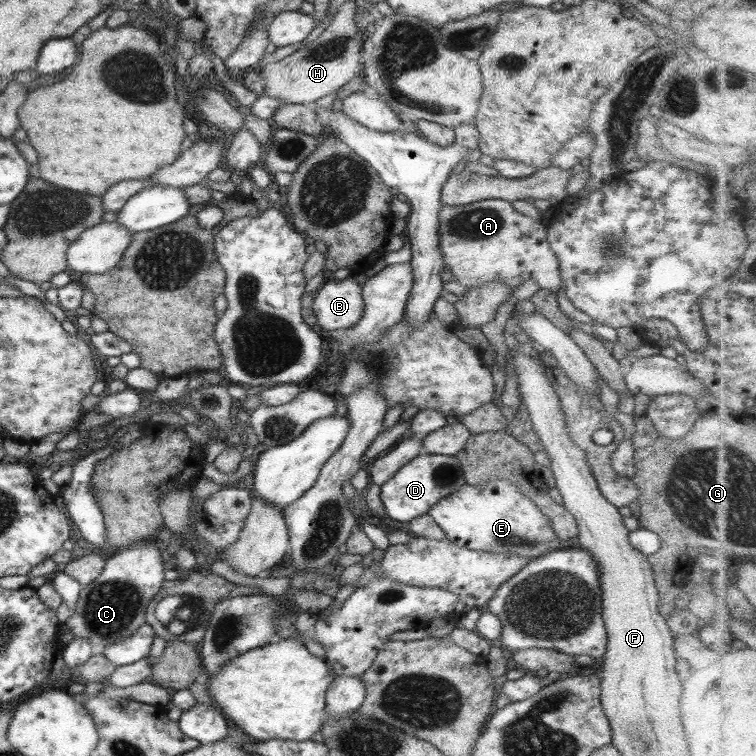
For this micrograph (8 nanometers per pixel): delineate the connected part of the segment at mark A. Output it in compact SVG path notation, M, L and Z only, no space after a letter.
M500 199L479 200L464 206L443 205L439 212L440 248L445 266L453 272L454 281L467 288L492 281L504 281L510 288L517 288L529 278L534 278L541 289L558 291L561 287L559 260L547 241L547 229L543 223L520 214L512 203Z

